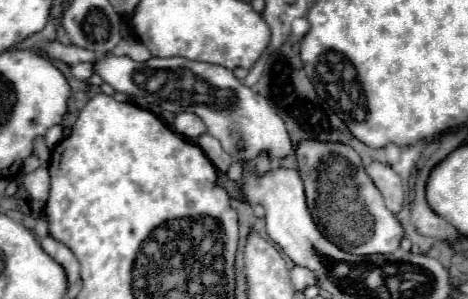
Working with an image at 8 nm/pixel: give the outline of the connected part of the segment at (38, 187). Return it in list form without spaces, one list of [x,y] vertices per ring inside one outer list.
[[[38,167],[36,171],[28,173],[28,175],[24,177],[24,189],[26,189],[28,195],[32,197],[32,201],[46,203],[46,199],[48,199],[48,195],[50,195],[48,169],[46,169],[46,167]]]

